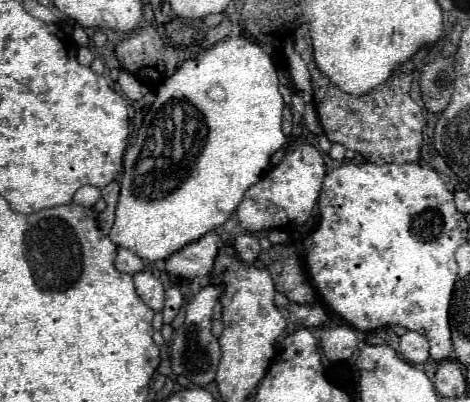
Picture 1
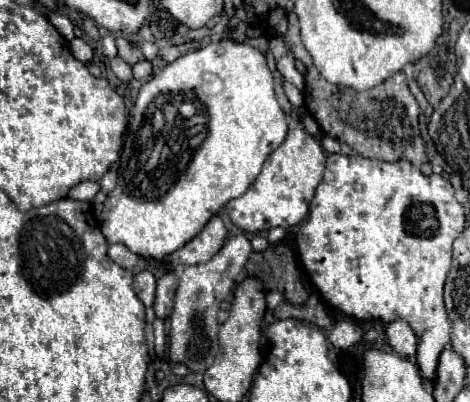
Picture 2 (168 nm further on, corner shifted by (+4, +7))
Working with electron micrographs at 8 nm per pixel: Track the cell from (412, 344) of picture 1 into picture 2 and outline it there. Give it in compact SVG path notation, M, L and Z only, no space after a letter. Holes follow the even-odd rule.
M392 321L386 327L386 337L393 351L402 357L412 357L418 347L418 337L406 321Z

